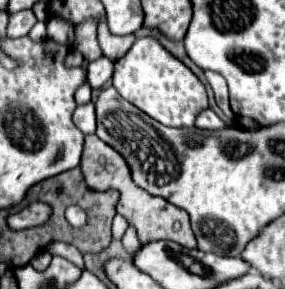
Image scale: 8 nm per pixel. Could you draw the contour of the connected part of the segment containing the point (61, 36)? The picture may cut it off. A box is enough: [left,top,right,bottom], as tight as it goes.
[47,17,75,45]

